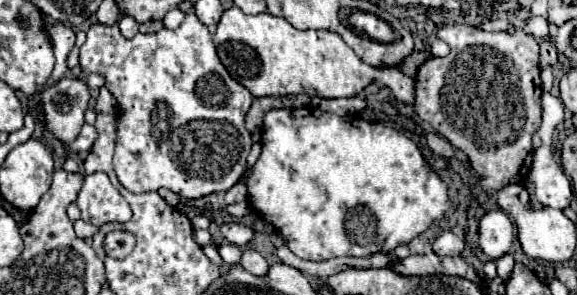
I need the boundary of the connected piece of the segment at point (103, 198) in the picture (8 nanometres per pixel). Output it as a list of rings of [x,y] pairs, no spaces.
[[[103,173],[85,177],[83,187],[77,195],[77,205],[81,209],[81,219],[97,227],[103,223],[125,223],[131,219],[129,203]]]

